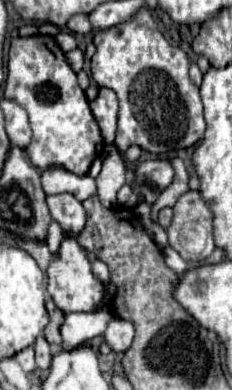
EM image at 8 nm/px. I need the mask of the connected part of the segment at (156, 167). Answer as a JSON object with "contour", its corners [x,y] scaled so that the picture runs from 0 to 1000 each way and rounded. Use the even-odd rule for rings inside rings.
{"contour":[[[668,405],[668,410],[634,410],[616,415],[599,431],[591,431],[591,456],[599,467],[651,467],[659,477],[677,477],[685,487],[720,482],[737,472],[754,451],[754,436],[737,426],[728,410],[694,410],[694,405]]]}

